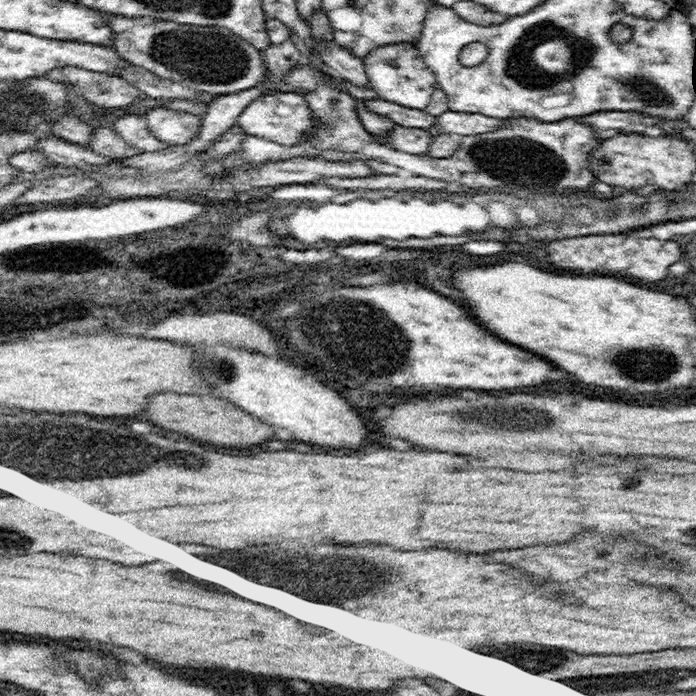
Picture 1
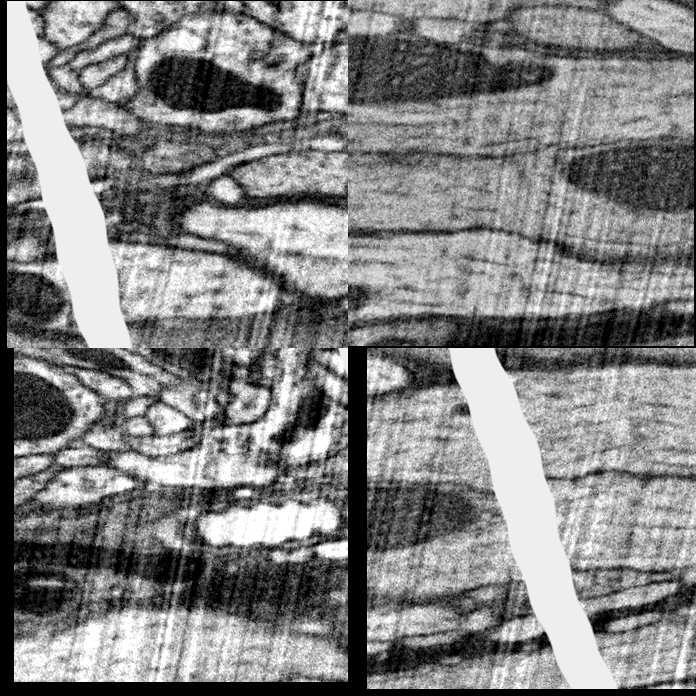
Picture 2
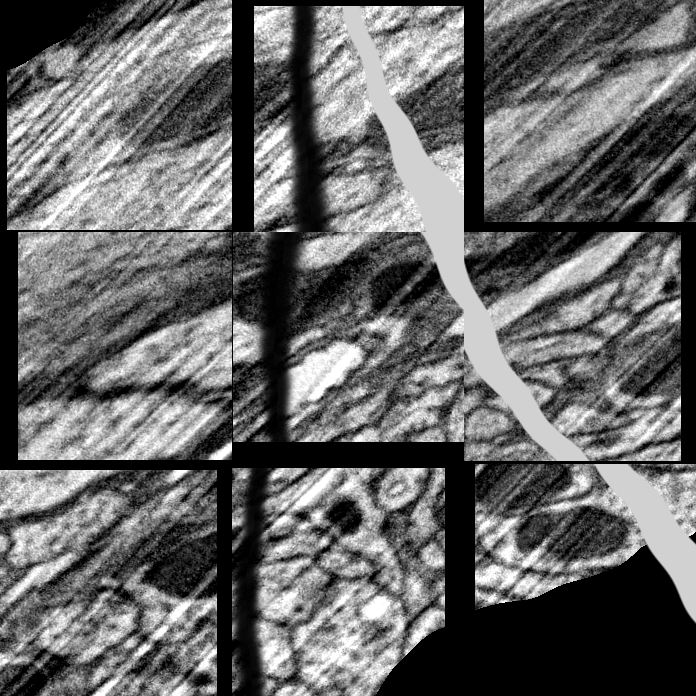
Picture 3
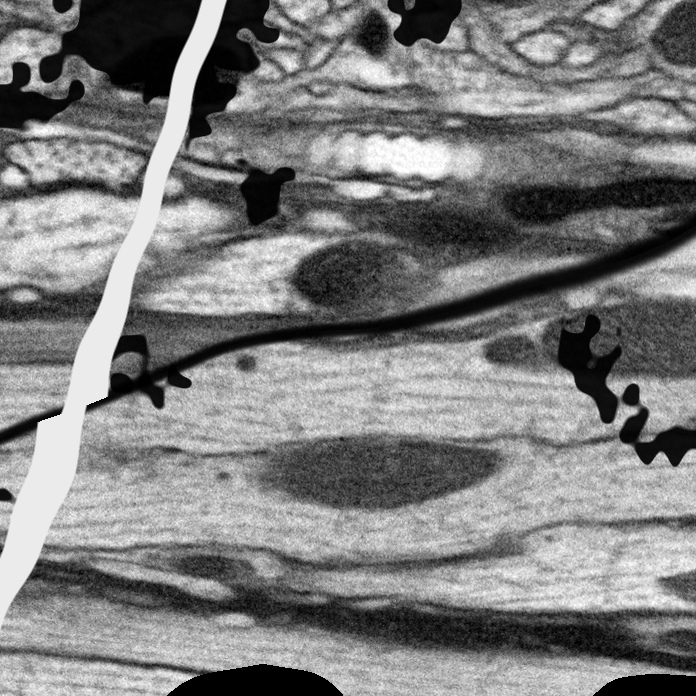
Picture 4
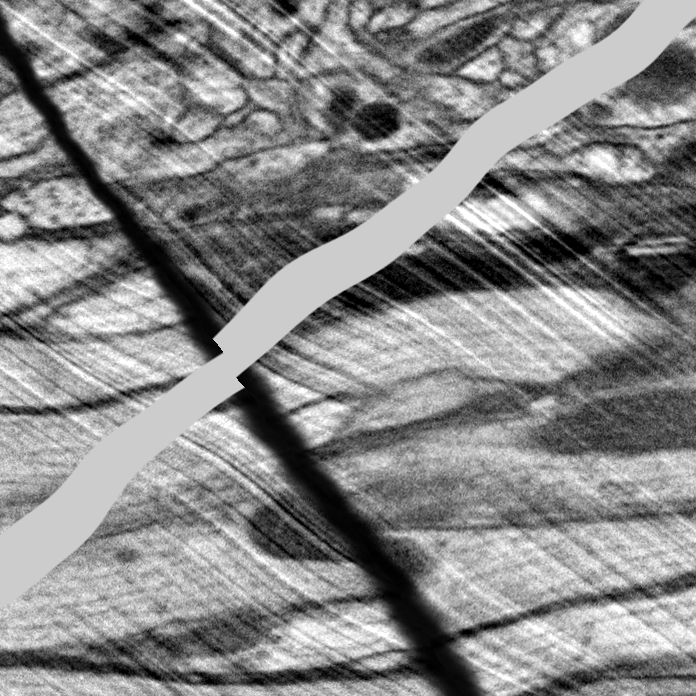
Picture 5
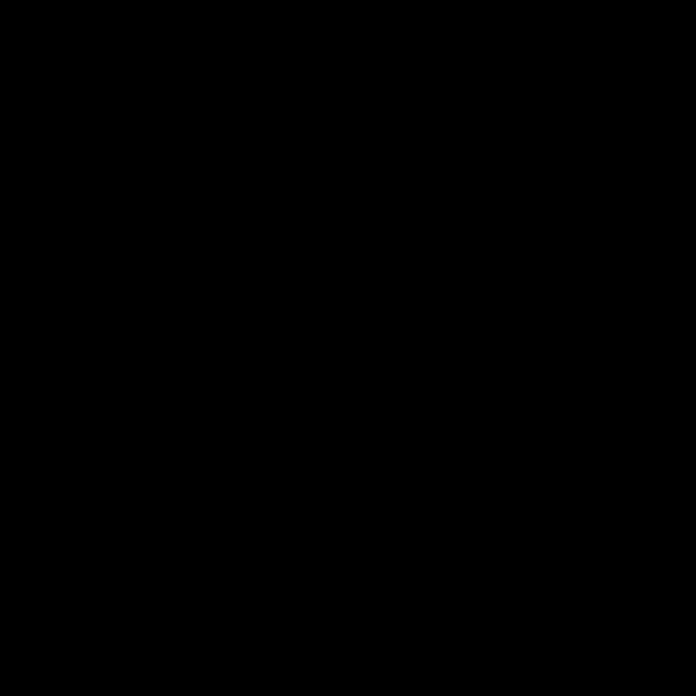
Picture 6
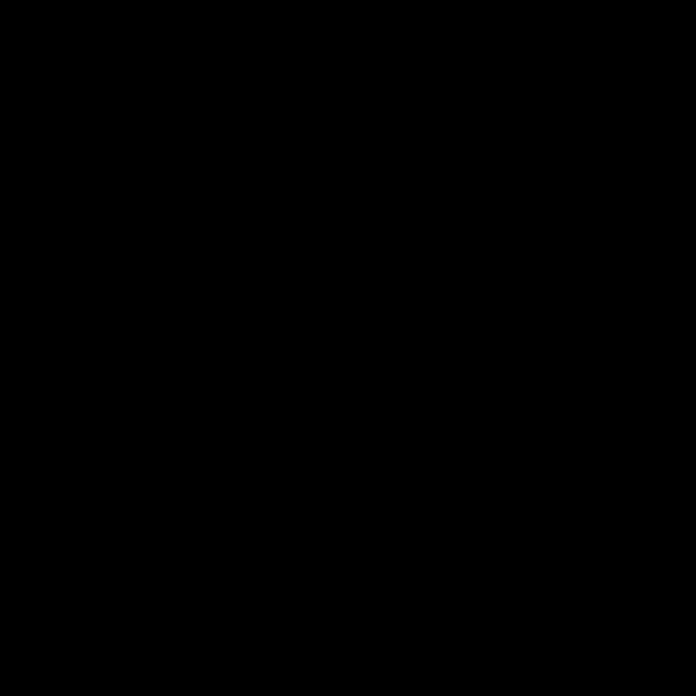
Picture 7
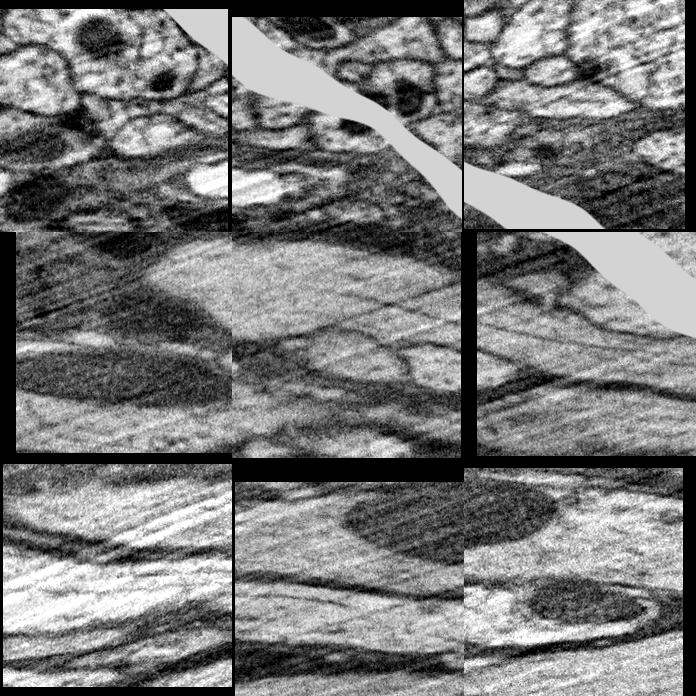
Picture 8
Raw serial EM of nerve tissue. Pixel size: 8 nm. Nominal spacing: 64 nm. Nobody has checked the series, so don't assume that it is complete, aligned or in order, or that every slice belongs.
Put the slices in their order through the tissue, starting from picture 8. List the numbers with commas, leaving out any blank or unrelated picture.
8, 5, 2, 4, 3, 1

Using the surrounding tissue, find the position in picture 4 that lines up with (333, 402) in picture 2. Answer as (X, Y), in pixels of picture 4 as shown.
(356, 33)

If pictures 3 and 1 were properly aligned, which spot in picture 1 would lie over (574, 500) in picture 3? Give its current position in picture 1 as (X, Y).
(159, 17)

